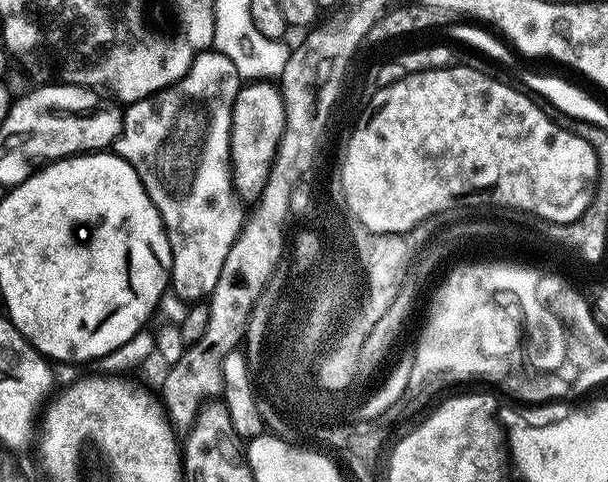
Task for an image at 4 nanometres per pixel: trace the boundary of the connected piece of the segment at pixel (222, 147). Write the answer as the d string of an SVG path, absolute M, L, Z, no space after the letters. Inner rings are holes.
M217 51L199 53L192 67L167 89L139 101L131 101L122 114L122 130L112 146L144 183L168 235L172 251L169 263L170 285L182 301L198 303L209 298L223 270L224 259L236 243L244 224L243 198L234 183L230 162L232 111L240 88L240 78L232 59Z

